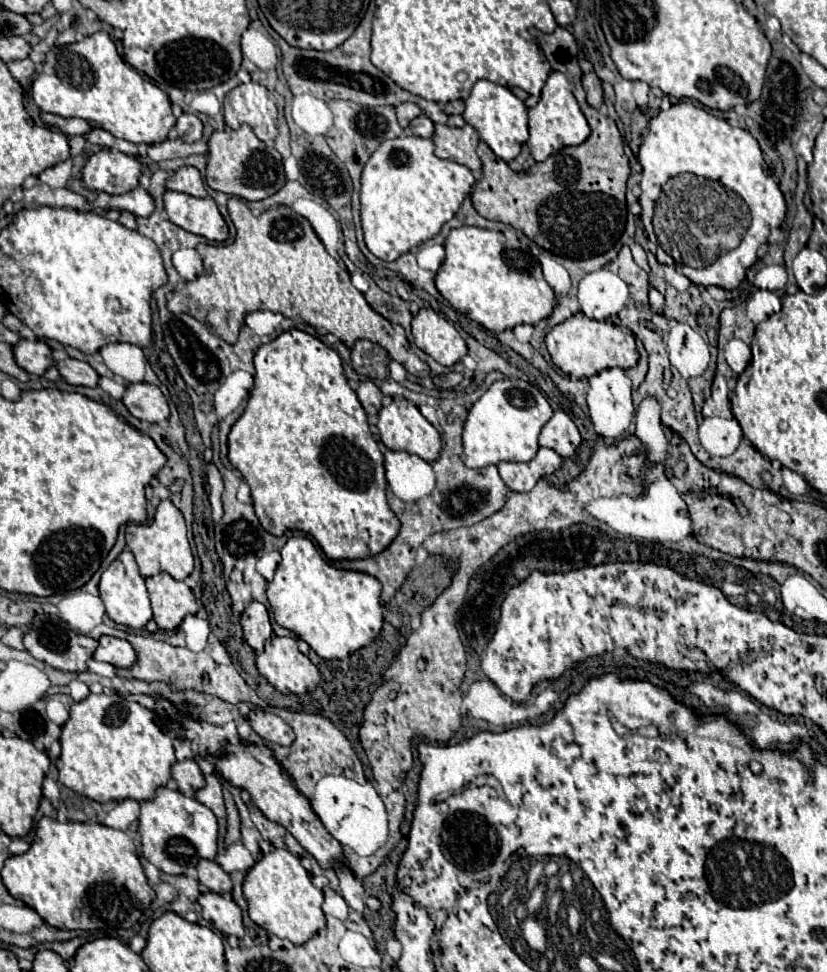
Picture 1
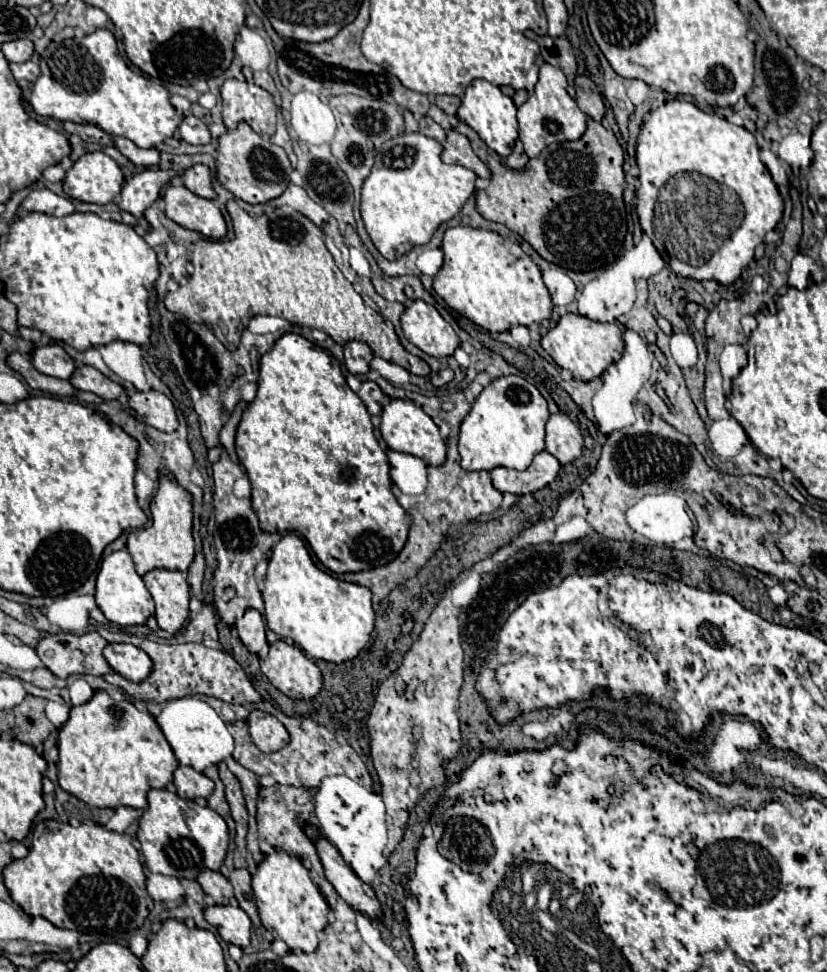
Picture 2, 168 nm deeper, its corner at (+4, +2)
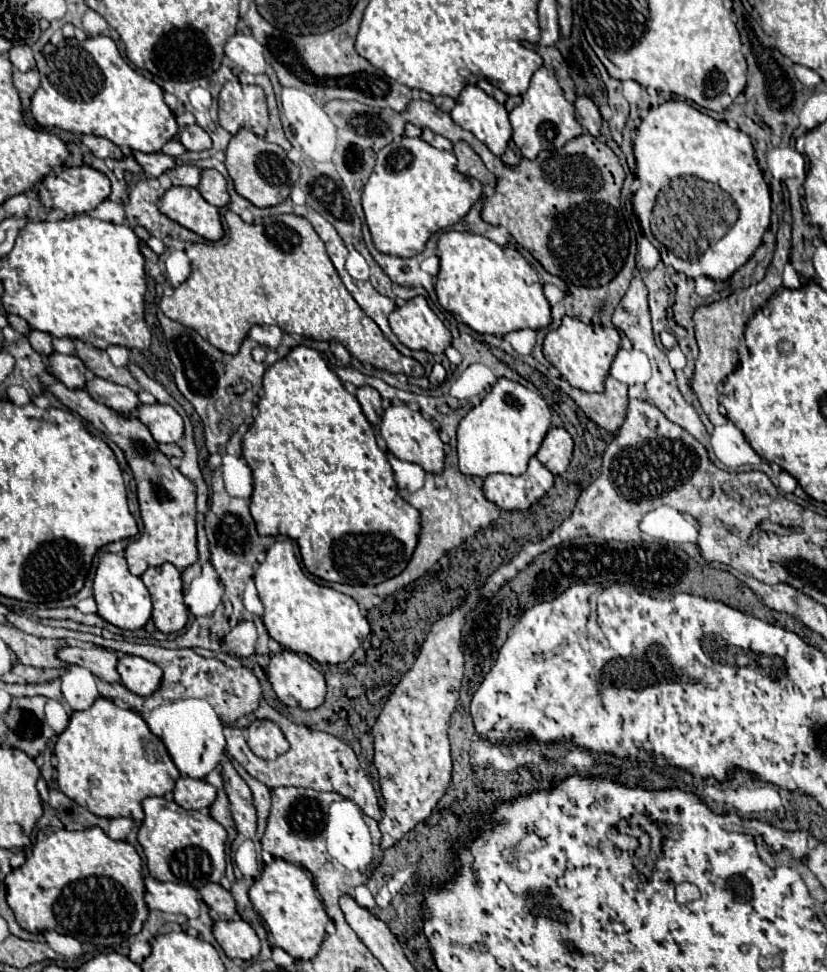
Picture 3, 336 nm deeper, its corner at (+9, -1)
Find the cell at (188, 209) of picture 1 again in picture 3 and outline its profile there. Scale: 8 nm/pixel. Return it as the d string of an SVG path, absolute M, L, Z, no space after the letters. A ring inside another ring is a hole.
M171 187L159 199L159 211L209 241L223 237L217 207L209 205L195 187Z

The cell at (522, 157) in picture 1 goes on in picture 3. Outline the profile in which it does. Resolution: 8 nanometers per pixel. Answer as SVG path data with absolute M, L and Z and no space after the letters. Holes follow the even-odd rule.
M509 143L509 147L507 147L507 151L501 155L501 161L503 163L507 163L507 165L517 165L519 161L521 161L521 153L519 153L519 149L515 147L515 143Z

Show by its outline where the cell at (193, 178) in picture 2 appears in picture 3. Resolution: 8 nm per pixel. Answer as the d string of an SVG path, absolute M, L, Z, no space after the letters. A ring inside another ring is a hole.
M205 169L203 171L203 181L197 187L199 193L203 195L203 199L215 207L225 207L229 205L229 193L227 193L227 181L225 177L215 171L215 169Z

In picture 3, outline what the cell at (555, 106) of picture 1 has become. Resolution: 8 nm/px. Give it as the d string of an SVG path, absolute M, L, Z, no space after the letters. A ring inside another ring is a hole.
M545 67L533 73L529 91L523 95L521 105L509 113L509 121L513 125L513 141L525 159L535 159L543 149L561 149L569 139L575 139L583 133L583 127L575 119L575 105L563 97L555 73Z

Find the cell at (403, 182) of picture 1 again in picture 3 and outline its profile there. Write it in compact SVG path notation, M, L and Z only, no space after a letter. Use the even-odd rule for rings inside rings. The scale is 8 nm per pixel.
M403 137L399 145L387 145L377 153L377 163L375 169L363 189L363 211L365 211L365 219L373 237L375 247L381 253L387 255L397 255L397 257L415 257L425 249L427 239L445 227L451 227L455 223L459 223L469 209L473 207L473 203L481 197L481 183L475 181L473 177L461 175L457 169L457 159L451 151L439 151L435 147L431 147L429 143L425 143L423 139L409 139Z

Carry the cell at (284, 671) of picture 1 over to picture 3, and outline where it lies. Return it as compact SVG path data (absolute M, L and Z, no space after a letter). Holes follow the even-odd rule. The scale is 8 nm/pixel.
M287 649L273 653L267 677L279 701L291 707L317 709L325 701L327 685L319 669Z

